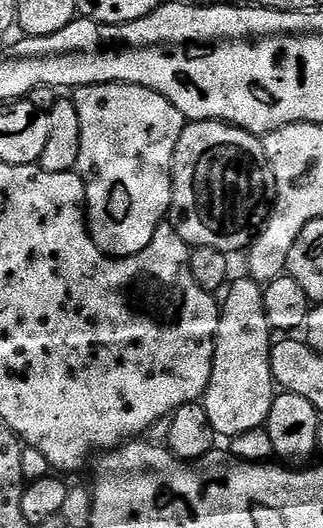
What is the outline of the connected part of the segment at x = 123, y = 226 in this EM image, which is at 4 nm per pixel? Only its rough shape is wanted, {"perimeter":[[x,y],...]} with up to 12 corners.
{"perimeter":[[136,84],[74,89],[85,215],[132,256],[171,211],[185,121]]}

